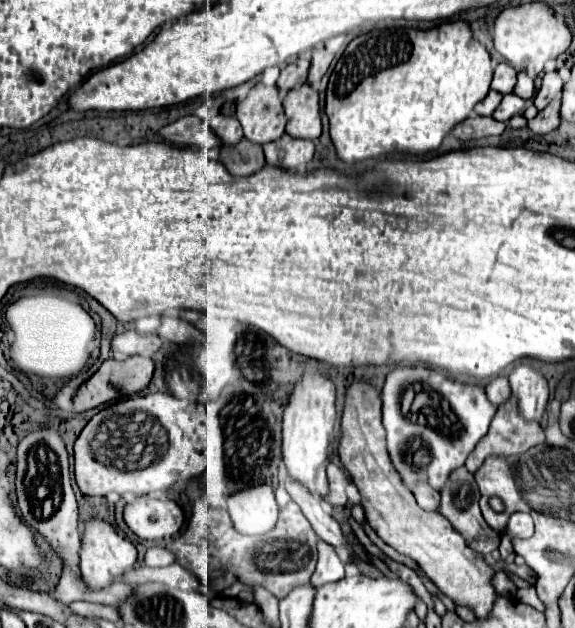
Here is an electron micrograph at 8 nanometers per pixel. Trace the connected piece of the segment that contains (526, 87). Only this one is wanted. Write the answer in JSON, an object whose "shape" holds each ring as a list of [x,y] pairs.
{"shape":[[[520,71],[518,73],[518,83],[516,83],[516,87],[514,87],[514,93],[518,95],[518,97],[522,97],[522,99],[532,99],[534,95],[536,95],[536,89],[534,89],[534,81],[532,81],[532,77],[528,77],[524,71]]]}

